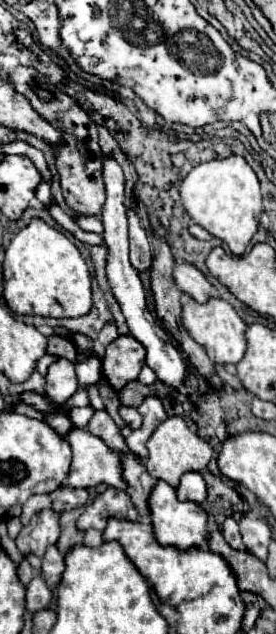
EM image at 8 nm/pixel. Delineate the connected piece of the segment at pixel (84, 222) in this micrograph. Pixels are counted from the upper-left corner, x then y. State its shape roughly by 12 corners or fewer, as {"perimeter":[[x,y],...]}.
{"perimeter":[[101,216],[75,220],[84,231],[103,234]]}

